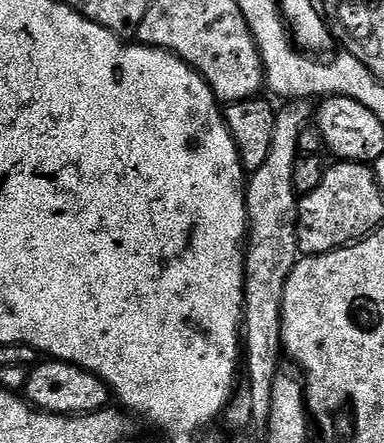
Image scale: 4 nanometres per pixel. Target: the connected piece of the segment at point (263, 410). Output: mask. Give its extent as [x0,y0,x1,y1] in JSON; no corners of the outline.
[242,98,316,427]

